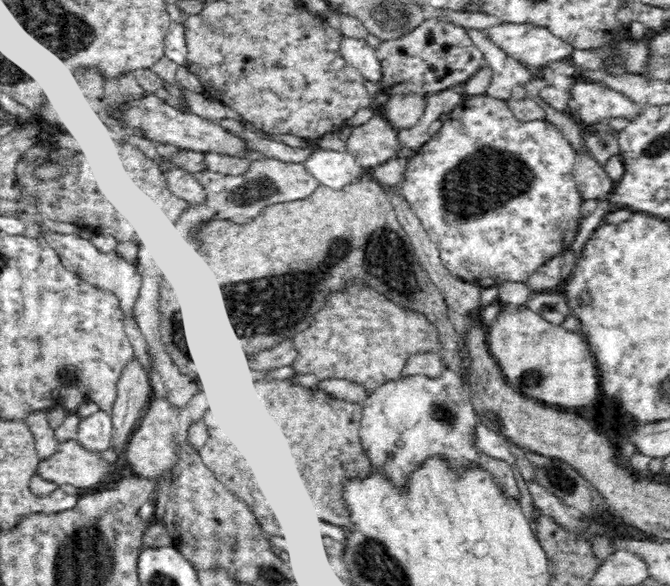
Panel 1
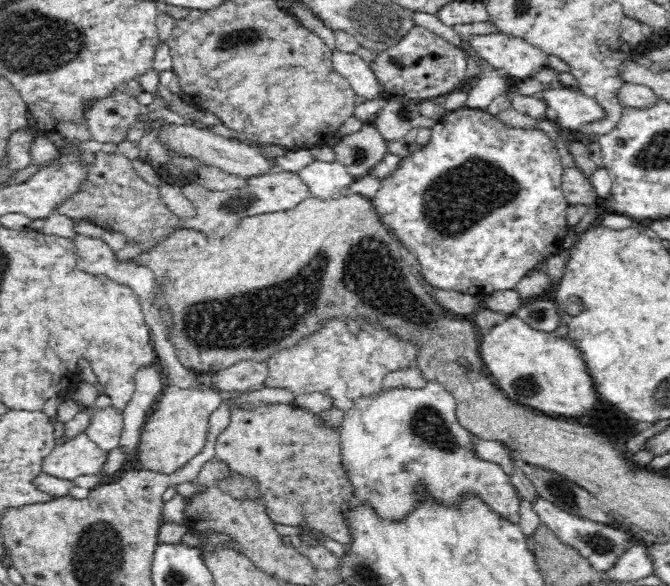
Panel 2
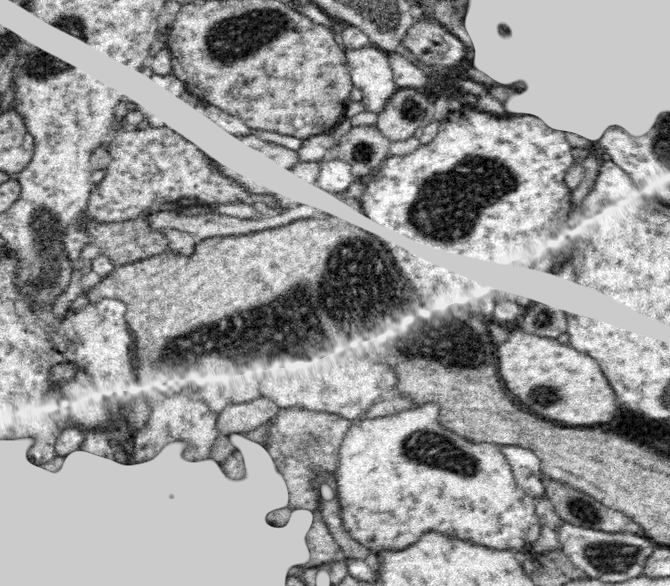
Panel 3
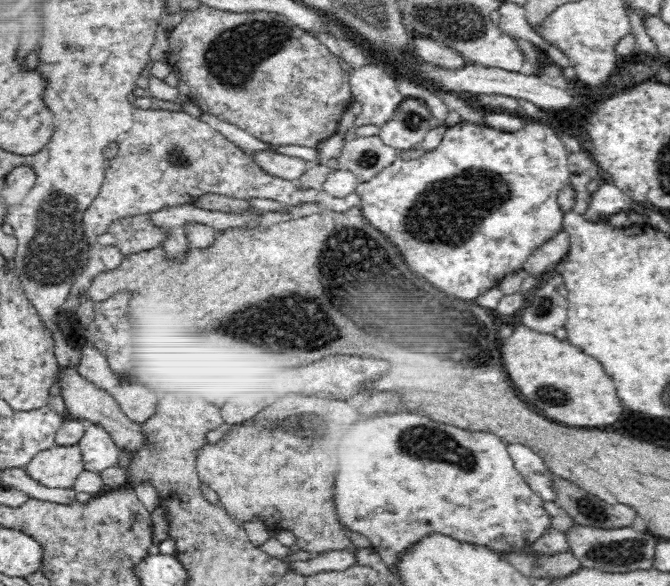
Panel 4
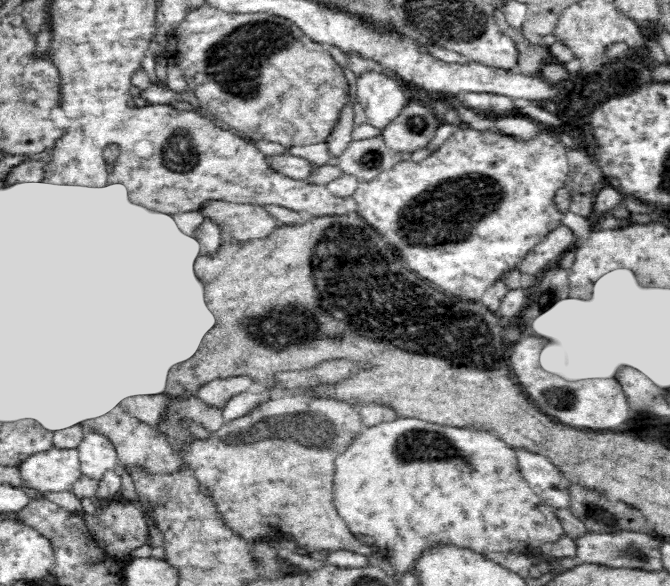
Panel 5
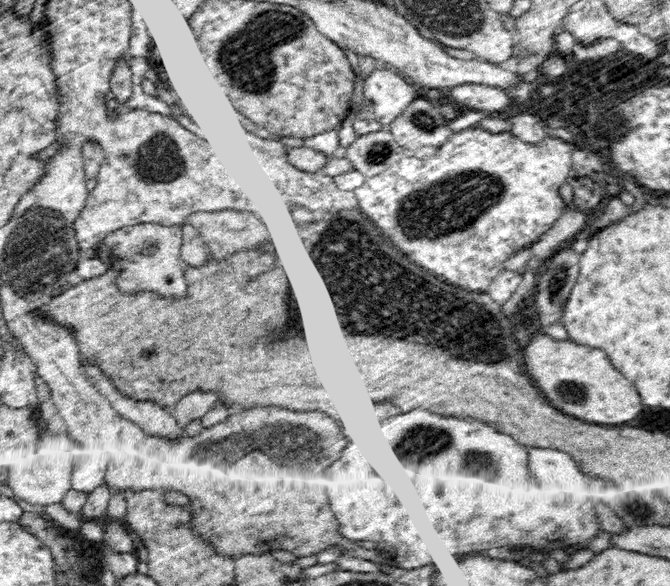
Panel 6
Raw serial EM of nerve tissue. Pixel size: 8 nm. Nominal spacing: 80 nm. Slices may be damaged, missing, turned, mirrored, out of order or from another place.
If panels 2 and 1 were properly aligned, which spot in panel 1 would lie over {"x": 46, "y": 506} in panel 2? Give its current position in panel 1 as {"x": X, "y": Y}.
{"x": 33, "y": 514}

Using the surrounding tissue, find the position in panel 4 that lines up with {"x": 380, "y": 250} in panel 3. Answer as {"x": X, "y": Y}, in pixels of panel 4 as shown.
{"x": 387, "y": 244}

